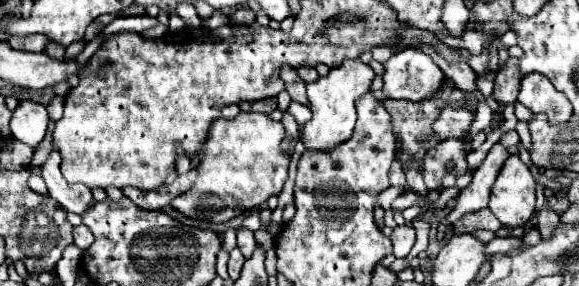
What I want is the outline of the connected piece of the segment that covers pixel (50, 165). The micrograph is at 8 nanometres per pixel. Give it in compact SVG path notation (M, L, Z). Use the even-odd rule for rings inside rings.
M50 151L50 157L42 165L42 177L50 191L50 197L56 199L66 211L84 213L92 203L91 189L86 185L68 185L60 173L60 153Z

